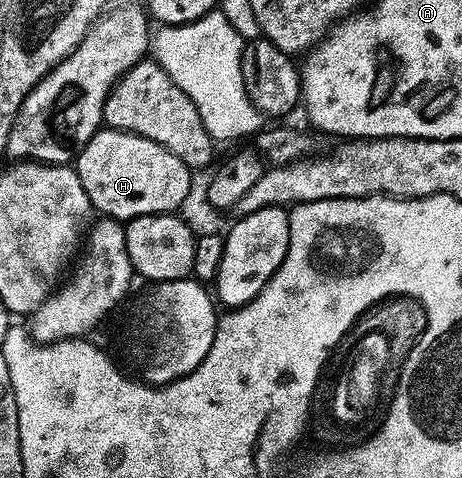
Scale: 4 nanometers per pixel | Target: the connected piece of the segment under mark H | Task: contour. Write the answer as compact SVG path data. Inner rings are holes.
M104 128L89 144L77 154L79 179L89 196L92 207L99 210L104 219L129 223L135 218L154 214L176 213L189 196L189 180L193 172L178 156L169 152L153 140L145 140L136 134L126 134L124 130Z

